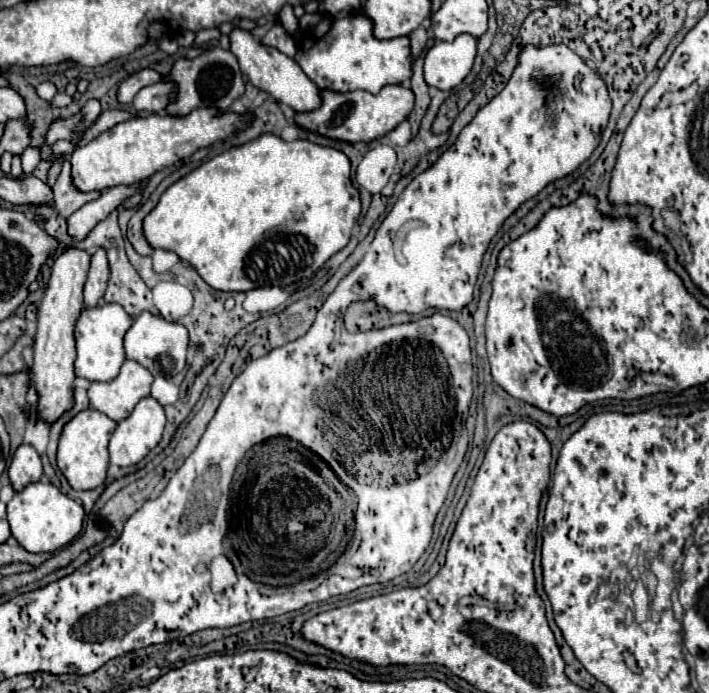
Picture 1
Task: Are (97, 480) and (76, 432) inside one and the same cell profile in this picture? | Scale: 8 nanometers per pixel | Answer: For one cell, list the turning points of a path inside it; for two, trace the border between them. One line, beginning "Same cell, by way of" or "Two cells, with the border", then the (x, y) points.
Same cell, by way of (87, 456)

